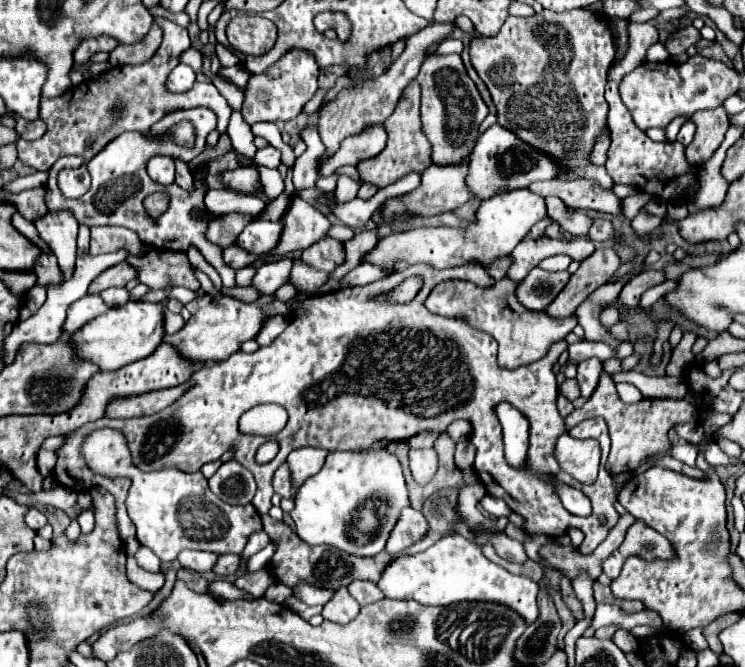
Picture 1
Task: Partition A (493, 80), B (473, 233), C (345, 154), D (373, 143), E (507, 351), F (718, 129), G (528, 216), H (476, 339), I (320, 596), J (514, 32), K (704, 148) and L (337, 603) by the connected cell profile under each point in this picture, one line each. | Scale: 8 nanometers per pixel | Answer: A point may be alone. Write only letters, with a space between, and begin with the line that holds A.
A J
B G
C D
E
F K
H
I
L

